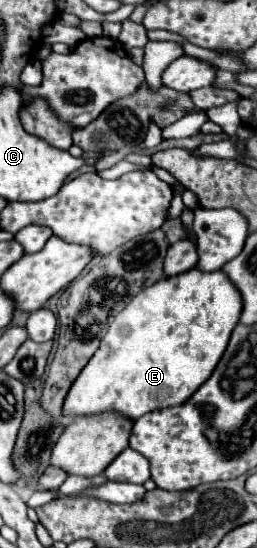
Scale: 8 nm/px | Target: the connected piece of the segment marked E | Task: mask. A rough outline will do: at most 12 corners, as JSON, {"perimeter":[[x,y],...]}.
{"perimeter":[[161,278],[111,322],[63,416],[137,420],[213,374],[241,296]]}

